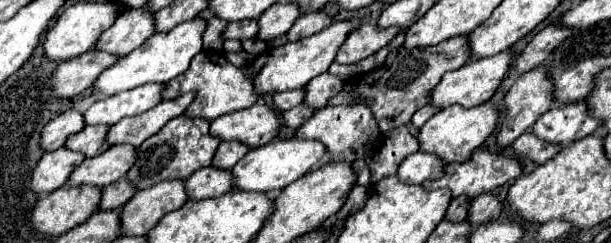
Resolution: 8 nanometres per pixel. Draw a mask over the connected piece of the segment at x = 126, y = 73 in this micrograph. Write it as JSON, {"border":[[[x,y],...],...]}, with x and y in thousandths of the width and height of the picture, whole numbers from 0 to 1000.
{"border":[[[316,74],[309,91],[293,99],[290,115],[280,115],[277,132],[254,132],[244,165],[237,165],[224,206],[201,230],[188,272],[175,280],[155,337],[155,370],[165,387],[191,387],[201,370],[214,370],[224,354],[234,354],[241,337],[277,337],[286,313],[300,305],[309,280],[309,255],[319,222],[332,198],[332,132],[339,115],[336,74]]]}

